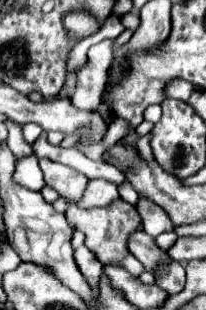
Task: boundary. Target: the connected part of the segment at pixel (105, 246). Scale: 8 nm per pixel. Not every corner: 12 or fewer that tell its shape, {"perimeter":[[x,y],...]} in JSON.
{"perimeter":[[71,206],[67,220],[85,234],[99,262],[143,272],[127,240],[139,230],[135,206],[107,208]]}

